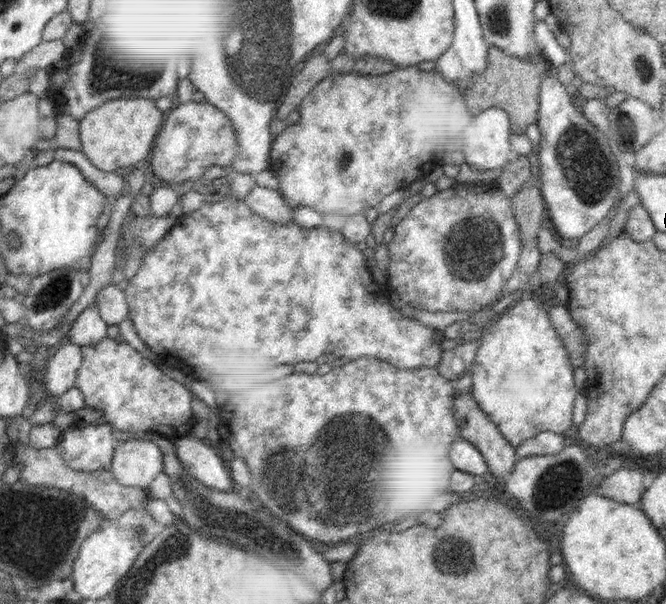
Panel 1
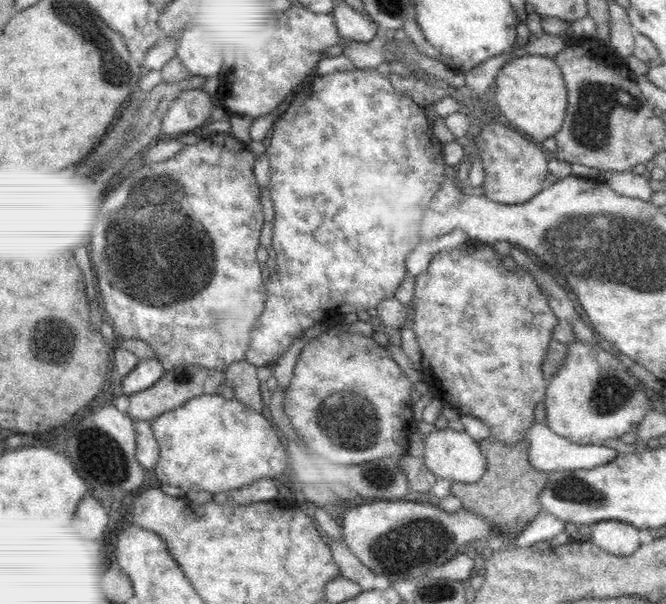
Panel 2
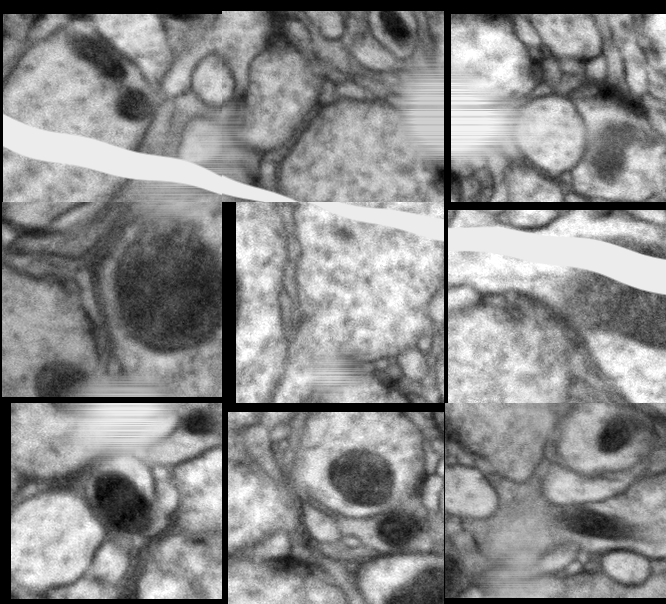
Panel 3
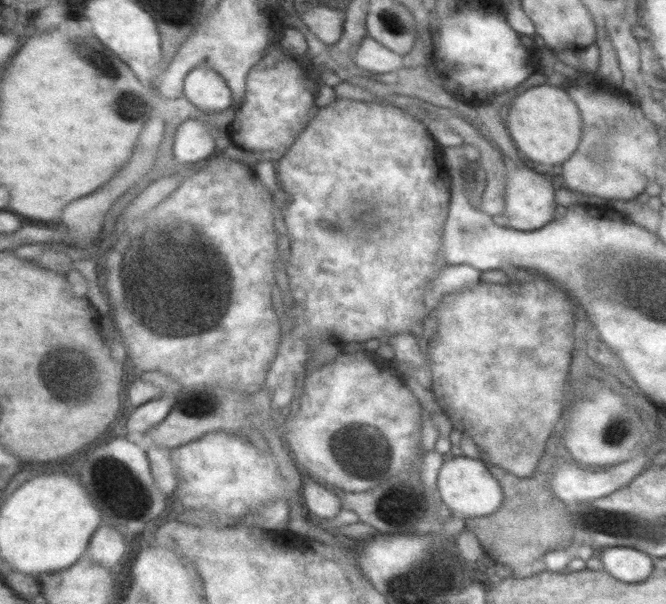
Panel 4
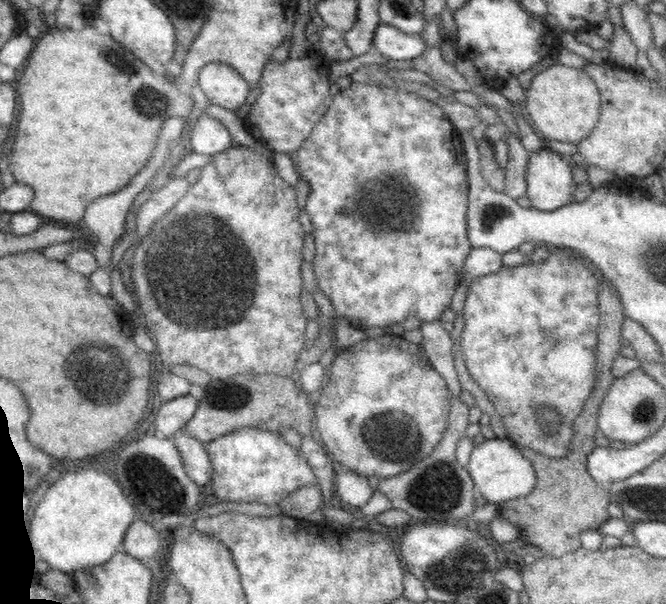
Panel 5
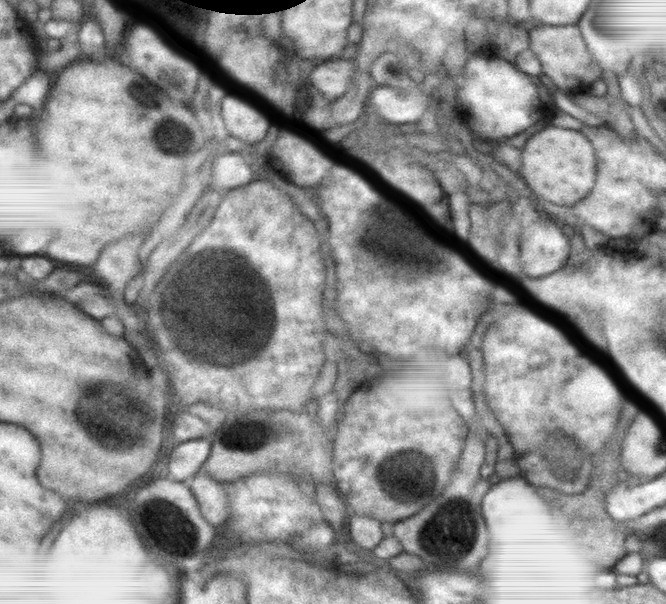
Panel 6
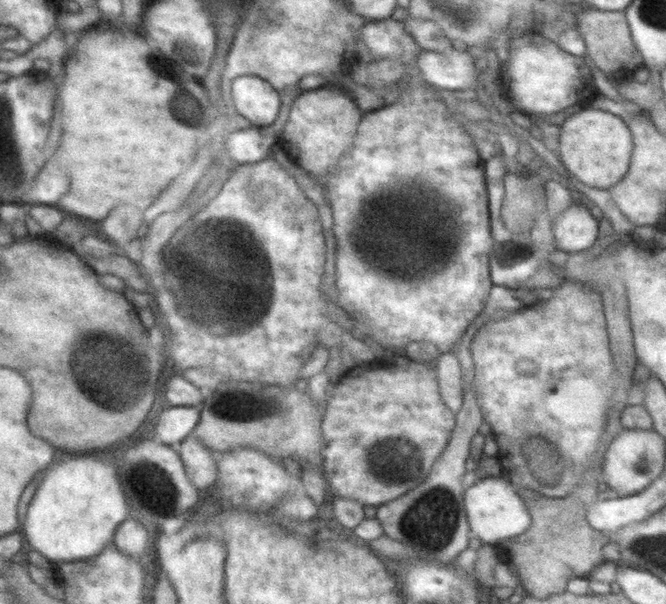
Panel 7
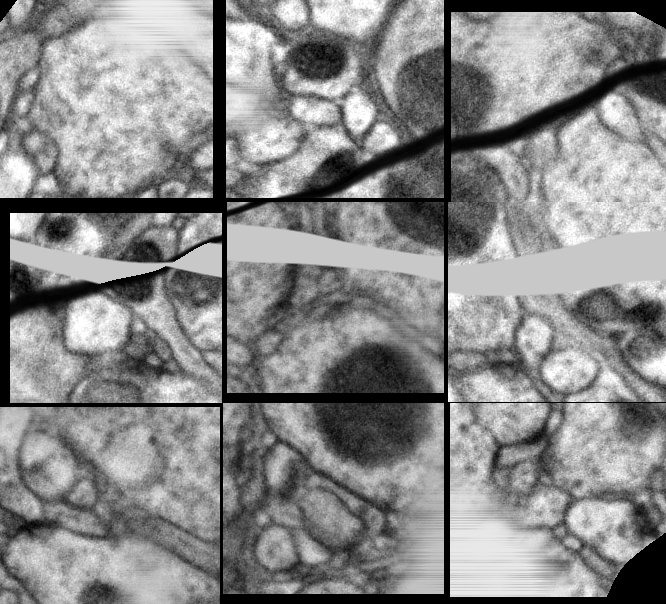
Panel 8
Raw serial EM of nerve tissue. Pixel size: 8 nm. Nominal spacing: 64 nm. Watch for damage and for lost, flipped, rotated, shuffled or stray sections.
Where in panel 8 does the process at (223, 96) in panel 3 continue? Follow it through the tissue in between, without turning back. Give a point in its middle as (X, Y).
(565, 373)

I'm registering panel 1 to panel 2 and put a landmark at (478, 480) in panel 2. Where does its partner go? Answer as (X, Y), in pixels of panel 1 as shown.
(508, 110)

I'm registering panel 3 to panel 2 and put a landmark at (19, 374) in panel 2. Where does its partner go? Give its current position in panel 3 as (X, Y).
(36, 422)

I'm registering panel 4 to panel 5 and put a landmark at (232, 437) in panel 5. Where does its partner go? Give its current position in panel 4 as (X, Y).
(202, 444)

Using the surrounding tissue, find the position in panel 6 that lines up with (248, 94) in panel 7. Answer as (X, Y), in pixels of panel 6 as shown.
(238, 112)

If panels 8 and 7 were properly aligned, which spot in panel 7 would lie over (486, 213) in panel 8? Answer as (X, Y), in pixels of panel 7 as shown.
(208, 230)

